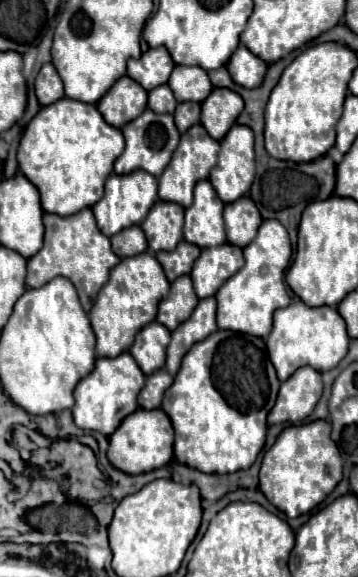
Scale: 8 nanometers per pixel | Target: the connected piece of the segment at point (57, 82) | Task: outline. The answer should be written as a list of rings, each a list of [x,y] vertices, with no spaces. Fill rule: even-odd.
[[[43,64],[43,68],[39,70],[39,74],[35,78],[35,94],[37,94],[41,106],[49,106],[65,96],[63,82],[53,64]]]

